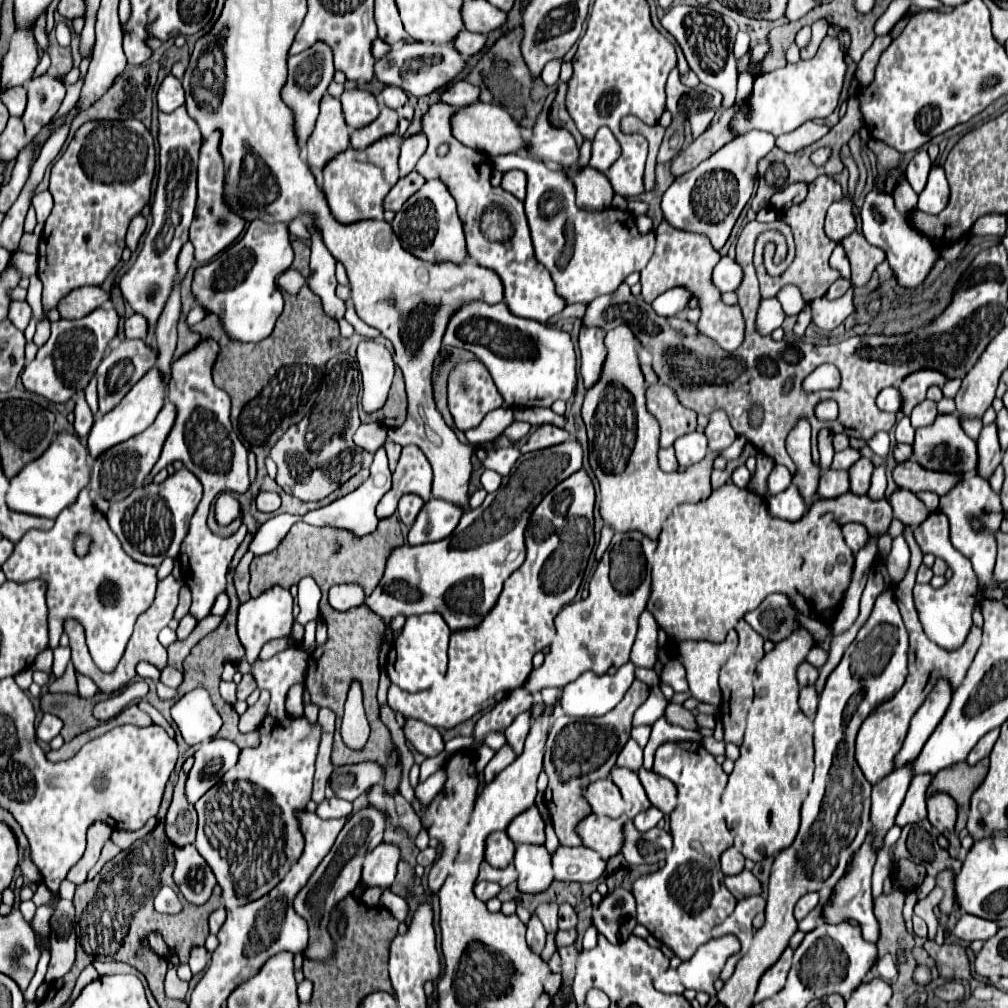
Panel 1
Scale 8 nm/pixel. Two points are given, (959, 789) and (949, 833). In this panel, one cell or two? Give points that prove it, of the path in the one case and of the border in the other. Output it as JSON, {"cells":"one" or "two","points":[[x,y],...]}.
{"cells":"two","points":[[927,798],[936,793],[948,793],[950,797],[954,798],[958,805],[955,831],[959,833]]}

